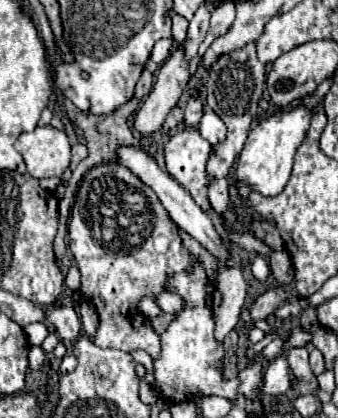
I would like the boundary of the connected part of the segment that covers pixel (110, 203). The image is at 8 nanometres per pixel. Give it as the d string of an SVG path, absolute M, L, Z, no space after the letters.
M116 162L98 164L90 172L86 172L82 182L78 184L78 194L68 224L68 236L70 250L82 274L80 292L98 310L99 326L94 334L94 344L102 348L118 348L124 352L142 348L152 358L156 358L160 350L158 334L152 328L144 326L144 316L138 310L138 300L142 296L154 296L162 292L166 278L174 272L186 270L192 262L190 252L180 242L176 224L170 220L164 206L158 202L158 196L124 166L118 166Z

